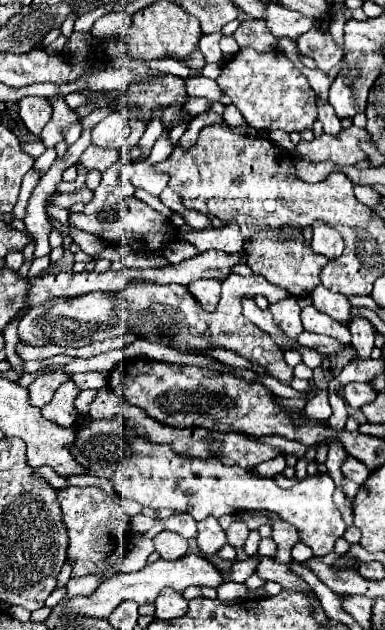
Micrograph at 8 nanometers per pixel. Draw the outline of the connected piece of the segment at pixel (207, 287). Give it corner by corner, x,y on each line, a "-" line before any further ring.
195,280
187,286
187,290
201,304
201,308
207,308
207,312
213,312
217,308
221,296
219,280

